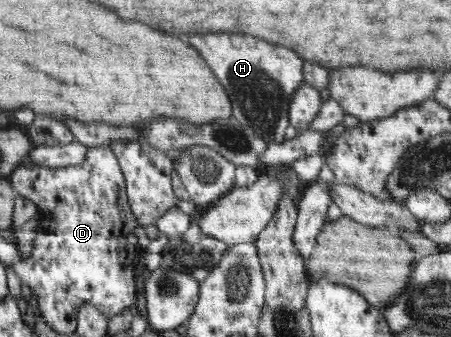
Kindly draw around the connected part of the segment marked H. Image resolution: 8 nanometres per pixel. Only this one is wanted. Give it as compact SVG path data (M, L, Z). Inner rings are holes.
M199 33L189 37L189 41L195 49L199 49L199 53L203 53L207 65L211 65L213 74L230 98L232 115L239 123L268 144L283 143L290 124L288 109L291 96L299 85L305 83L303 59L281 45L271 45L267 41L259 41L257 37L243 37L237 33Z

